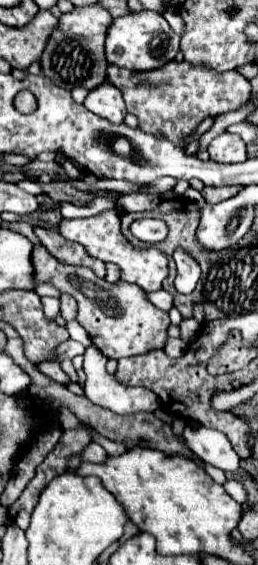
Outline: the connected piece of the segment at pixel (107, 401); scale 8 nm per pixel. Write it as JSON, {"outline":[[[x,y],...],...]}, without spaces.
{"outline":[[[91,344],[84,353],[85,396],[94,404],[110,409],[116,415],[134,415],[140,411],[156,411],[158,395],[144,387],[120,385],[106,371],[106,357]]]}

